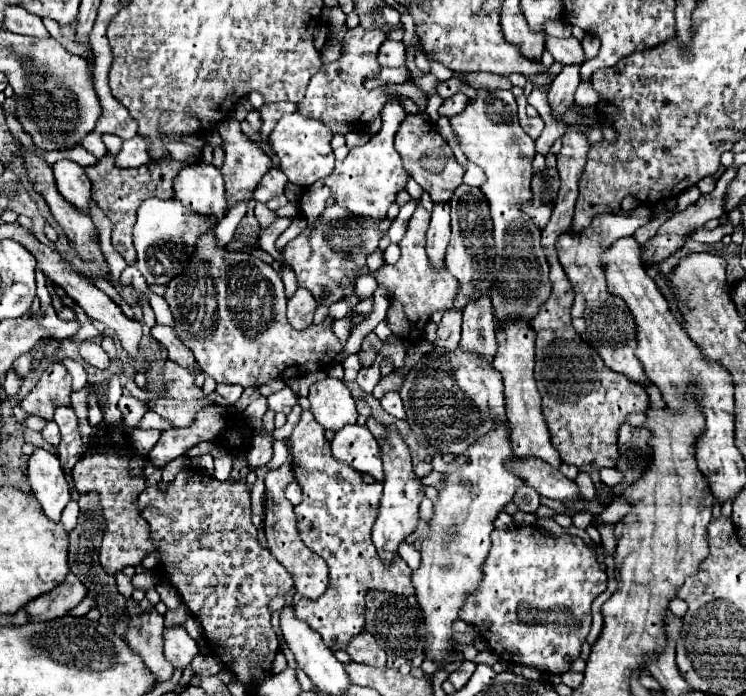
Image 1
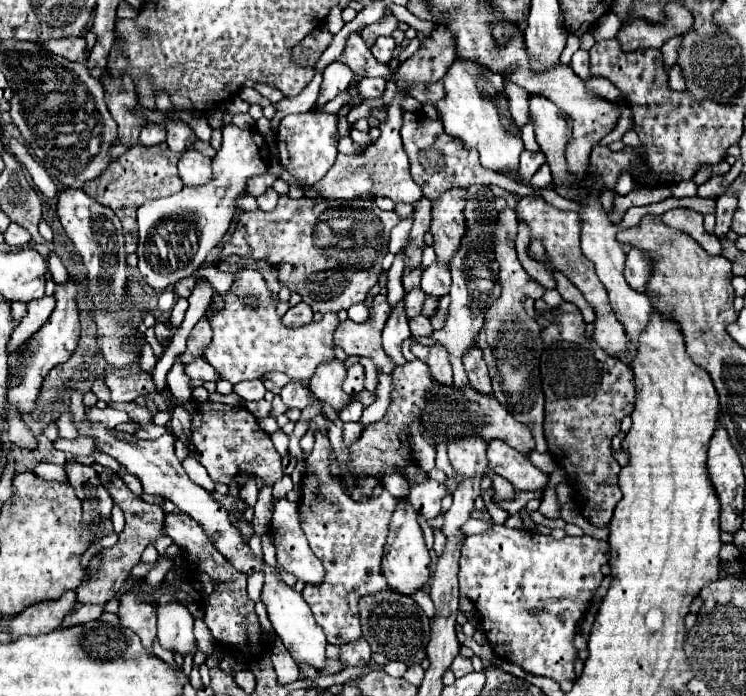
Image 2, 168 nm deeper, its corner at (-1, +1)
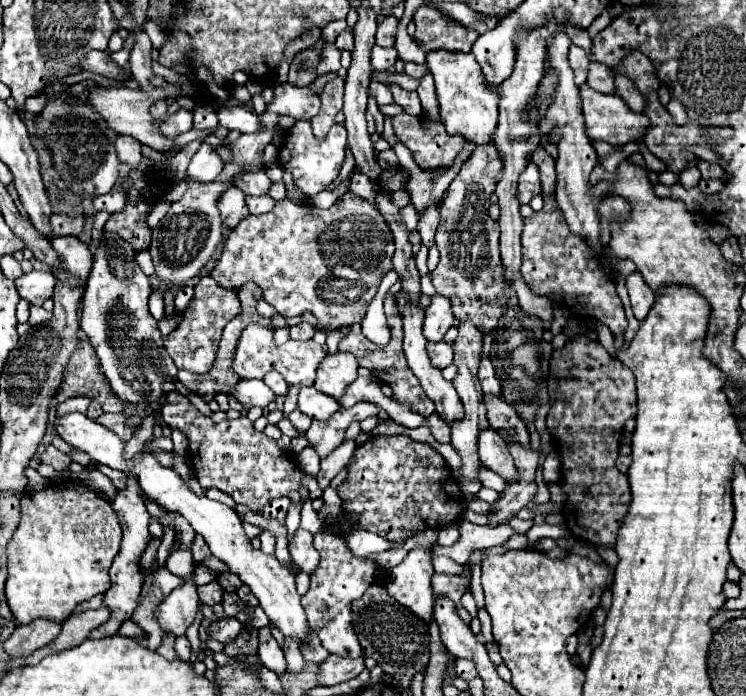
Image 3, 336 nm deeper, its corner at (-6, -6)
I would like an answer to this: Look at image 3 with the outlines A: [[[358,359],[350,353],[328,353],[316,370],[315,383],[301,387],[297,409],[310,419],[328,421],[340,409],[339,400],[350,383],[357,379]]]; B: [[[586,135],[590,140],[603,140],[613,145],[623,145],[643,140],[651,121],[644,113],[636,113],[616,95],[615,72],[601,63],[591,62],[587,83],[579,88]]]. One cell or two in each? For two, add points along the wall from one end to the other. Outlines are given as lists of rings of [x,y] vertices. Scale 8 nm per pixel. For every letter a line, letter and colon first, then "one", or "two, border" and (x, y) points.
A: two, border (313, 385), (318, 390), (338, 400)
B: two, border (586, 83), (599, 92), (615, 94)

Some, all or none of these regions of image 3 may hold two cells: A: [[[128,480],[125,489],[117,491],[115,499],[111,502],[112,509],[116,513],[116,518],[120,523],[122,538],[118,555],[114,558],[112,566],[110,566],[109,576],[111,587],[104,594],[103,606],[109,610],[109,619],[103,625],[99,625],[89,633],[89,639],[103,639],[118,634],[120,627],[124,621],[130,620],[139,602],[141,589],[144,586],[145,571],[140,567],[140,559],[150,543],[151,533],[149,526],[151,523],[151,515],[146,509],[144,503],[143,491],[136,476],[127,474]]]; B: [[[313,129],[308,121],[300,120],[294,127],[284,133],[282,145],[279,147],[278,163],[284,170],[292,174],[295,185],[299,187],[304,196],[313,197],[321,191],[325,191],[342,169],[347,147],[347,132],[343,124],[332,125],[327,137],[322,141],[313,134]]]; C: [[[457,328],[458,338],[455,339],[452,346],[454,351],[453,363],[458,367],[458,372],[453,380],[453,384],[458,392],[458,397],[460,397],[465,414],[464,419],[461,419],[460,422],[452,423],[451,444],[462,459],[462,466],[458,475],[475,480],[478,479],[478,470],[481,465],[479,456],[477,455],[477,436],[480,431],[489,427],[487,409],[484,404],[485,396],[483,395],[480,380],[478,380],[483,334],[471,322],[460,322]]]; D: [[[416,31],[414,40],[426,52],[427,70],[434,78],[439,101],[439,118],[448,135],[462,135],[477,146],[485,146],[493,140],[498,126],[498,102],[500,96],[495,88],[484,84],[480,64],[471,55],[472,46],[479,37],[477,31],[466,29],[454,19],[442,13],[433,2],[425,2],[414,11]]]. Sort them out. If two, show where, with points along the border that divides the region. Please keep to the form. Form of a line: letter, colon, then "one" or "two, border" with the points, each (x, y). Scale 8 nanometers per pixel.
A: one
B: one
C: one
D: two, border (427, 54), (430, 50), (436, 49), (461, 51), (470, 54)

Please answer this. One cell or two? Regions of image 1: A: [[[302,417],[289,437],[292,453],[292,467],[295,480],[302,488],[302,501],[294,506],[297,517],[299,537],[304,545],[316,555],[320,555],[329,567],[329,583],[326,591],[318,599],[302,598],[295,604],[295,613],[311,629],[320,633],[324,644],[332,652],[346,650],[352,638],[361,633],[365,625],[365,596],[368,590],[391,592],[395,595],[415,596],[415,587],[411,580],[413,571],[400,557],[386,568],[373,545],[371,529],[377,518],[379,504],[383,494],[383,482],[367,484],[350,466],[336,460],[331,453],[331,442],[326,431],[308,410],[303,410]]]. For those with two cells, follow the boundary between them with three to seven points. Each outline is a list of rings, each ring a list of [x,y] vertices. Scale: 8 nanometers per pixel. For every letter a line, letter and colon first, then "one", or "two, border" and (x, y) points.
A: one

